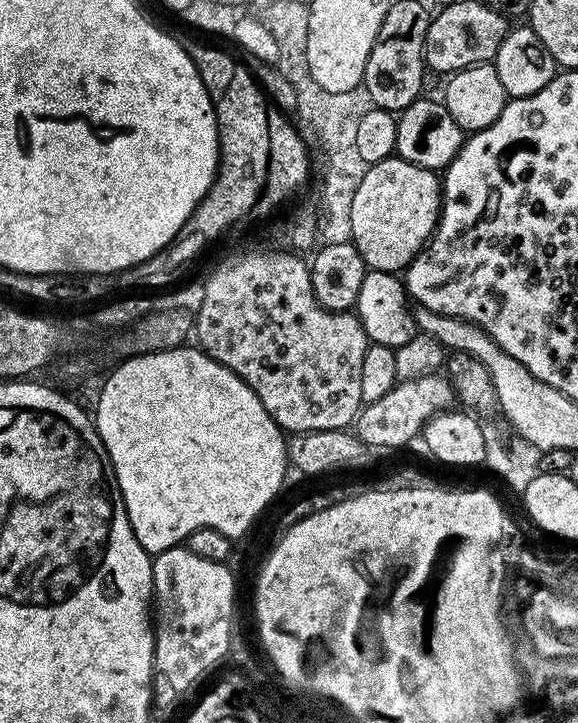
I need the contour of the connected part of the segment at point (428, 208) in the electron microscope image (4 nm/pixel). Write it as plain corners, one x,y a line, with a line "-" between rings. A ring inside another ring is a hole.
395,154
377,164
369,164
354,192
350,209
351,244
361,256
365,269
403,273
436,233
443,206
442,180
433,169
406,162

